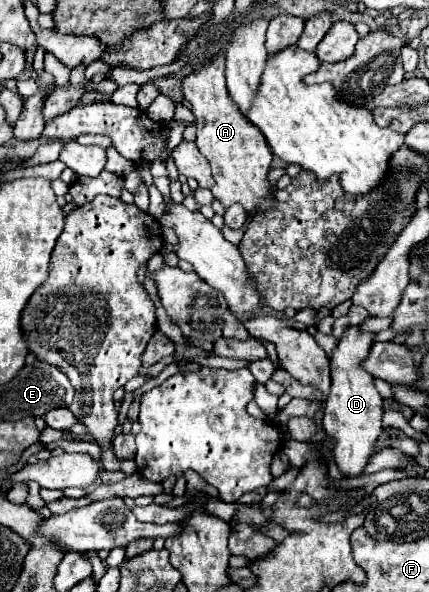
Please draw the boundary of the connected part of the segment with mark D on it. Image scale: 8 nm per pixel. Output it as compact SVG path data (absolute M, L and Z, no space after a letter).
M346 330L346 334L340 338L340 344L336 346L332 354L332 388L324 402L324 418L322 426L326 430L326 438L330 438L332 456L346 478L356 478L364 472L370 458L376 454L378 436L382 434L382 396L372 384L372 374L358 370L360 362L368 356L368 350L372 346L374 334L360 334L358 330Z

